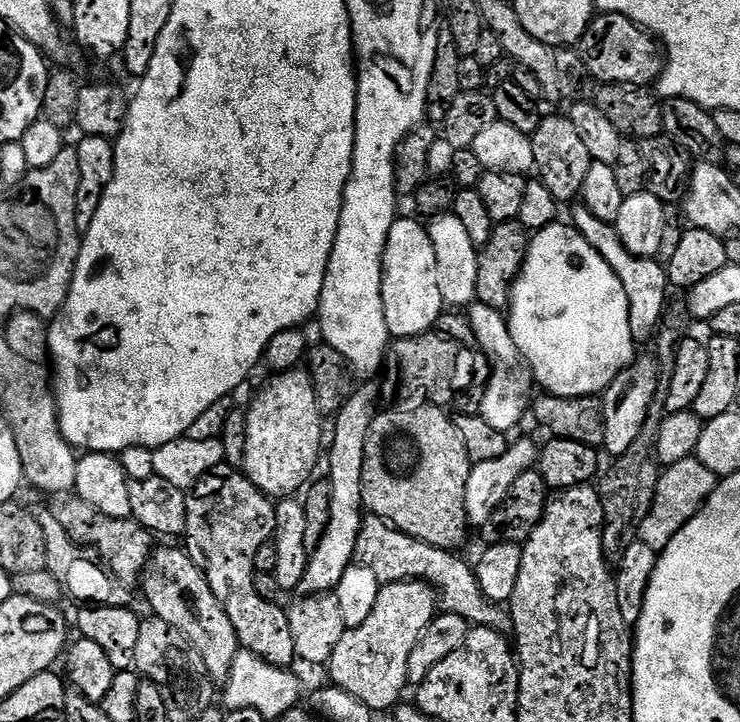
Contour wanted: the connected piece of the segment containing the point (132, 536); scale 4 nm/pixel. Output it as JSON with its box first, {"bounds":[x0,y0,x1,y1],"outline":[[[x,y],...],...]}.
{"bounds":[54,494,154,585],"outline":[[[75,494],[69,495],[60,503],[64,502],[65,504],[55,505],[54,511],[58,522],[62,522],[62,530],[66,530],[68,537],[76,543],[77,549],[93,548],[104,559],[103,567],[121,585],[132,584],[135,580],[137,583],[143,577],[144,568],[154,551],[153,533],[147,532],[137,520],[110,518],[102,514],[102,510],[94,510],[90,502],[82,502]]]}

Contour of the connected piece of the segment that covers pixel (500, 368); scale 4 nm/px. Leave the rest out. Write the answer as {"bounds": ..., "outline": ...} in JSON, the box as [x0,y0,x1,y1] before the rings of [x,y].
{"bounds":[466,302,534,433],"outline":[[[477,302],[467,309],[466,315],[468,324],[472,327],[477,342],[480,343],[479,351],[494,365],[494,371],[486,380],[488,389],[483,389],[482,399],[478,405],[479,415],[484,416],[486,422],[494,426],[494,430],[511,433],[512,428],[520,428],[520,420],[530,410],[532,388],[534,389],[532,370],[524,363],[524,355],[518,350],[508,329],[507,315],[501,309]]]}

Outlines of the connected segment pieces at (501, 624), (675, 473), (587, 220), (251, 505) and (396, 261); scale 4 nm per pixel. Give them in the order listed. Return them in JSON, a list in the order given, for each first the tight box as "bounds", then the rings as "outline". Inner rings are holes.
[{"bounds":[355,514,512,634],"outline":[[[368,514],[358,534],[355,563],[366,566],[381,586],[397,584],[403,580],[422,580],[431,584],[442,597],[442,608],[466,618],[469,625],[478,628],[492,628],[505,634],[512,632],[512,617],[507,607],[492,601],[482,592],[476,577],[476,569],[455,551],[438,546],[430,546],[410,534],[387,524],[382,518]]]},{"bounds":[638,456,718,550],"outline":[[[688,456],[682,462],[667,465],[661,471],[658,490],[654,494],[652,508],[644,515],[638,524],[638,540],[657,550],[670,546],[674,534],[698,514],[698,510],[714,494],[718,478],[714,470],[704,466],[695,456]]]},{"bounds":[570,204,670,346],"outline":[[[583,204],[576,207],[570,217],[573,227],[579,230],[580,234],[590,242],[604,258],[611,269],[618,274],[623,289],[626,290],[628,305],[630,306],[630,328],[631,336],[637,345],[644,346],[644,343],[655,339],[658,327],[656,328],[662,310],[666,304],[666,296],[670,293],[667,269],[657,260],[651,257],[641,257],[630,254],[621,241],[615,225],[602,222],[595,218],[594,214]]]},{"bounds":[186,466,298,669],"outline":[[[221,466],[206,474],[187,493],[186,551],[202,570],[214,598],[226,610],[234,634],[245,652],[253,652],[268,664],[291,669],[298,657],[294,650],[294,634],[290,634],[287,611],[279,603],[262,598],[254,590],[256,555],[276,535],[276,504],[241,469]]]},{"bounds":[382,218,446,338],"outline":[[[397,218],[386,238],[382,266],[382,310],[386,314],[388,335],[392,338],[423,336],[437,327],[440,315],[446,312],[434,242],[430,242],[427,227],[419,219],[416,220]]]}]

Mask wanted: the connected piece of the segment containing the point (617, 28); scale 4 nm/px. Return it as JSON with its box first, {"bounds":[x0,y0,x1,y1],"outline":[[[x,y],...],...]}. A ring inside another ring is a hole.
{"bounds":[578,12,666,86],"outline":[[[600,12],[578,43],[586,69],[601,85],[652,86],[664,73],[666,53],[659,40],[641,24],[613,12]]]}

